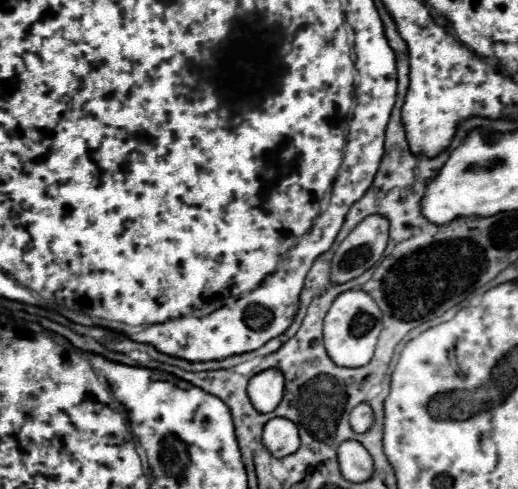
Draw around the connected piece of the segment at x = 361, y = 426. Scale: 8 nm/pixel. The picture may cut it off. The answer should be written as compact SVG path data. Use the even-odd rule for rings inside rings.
M359 404L349 414L349 424L355 432L367 432L373 424L373 410L369 404Z

